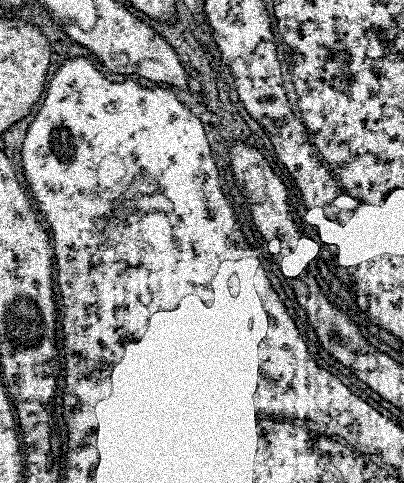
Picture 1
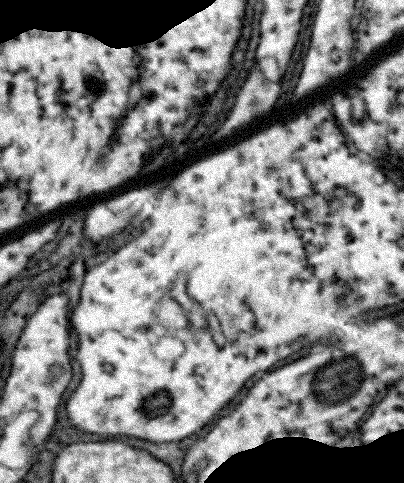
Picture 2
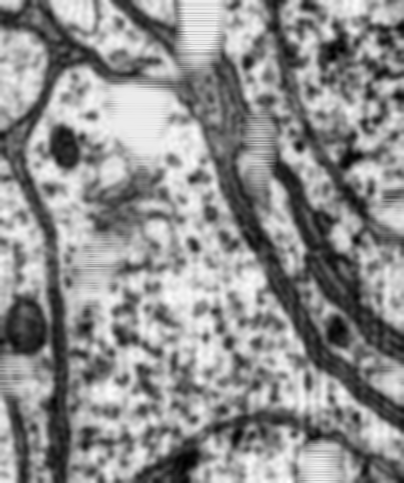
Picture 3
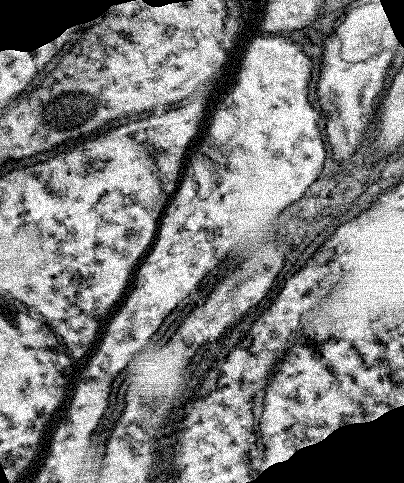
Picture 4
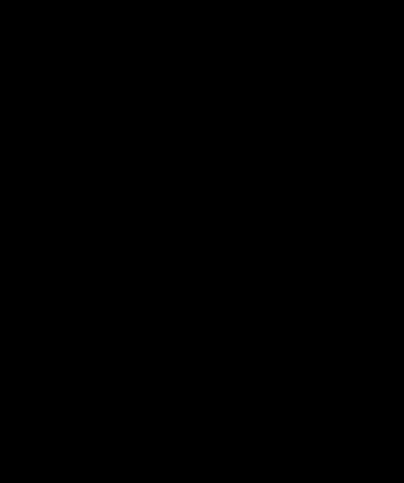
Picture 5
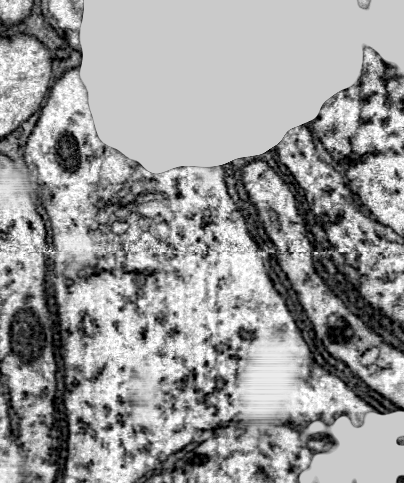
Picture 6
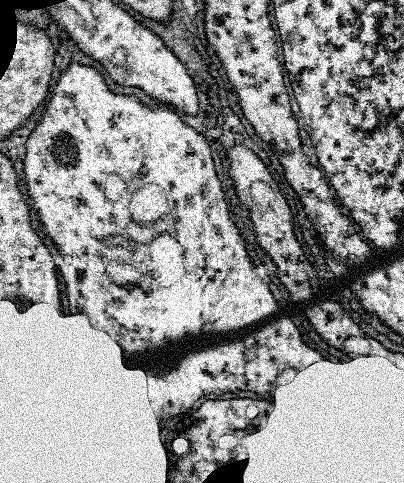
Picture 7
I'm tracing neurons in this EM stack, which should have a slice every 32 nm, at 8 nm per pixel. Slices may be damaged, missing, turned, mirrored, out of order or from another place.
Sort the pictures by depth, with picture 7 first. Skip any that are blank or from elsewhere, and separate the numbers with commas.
7, 2, 1, 3, 4, 6

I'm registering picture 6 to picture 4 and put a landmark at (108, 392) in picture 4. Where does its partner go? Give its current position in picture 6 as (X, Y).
(324, 369)

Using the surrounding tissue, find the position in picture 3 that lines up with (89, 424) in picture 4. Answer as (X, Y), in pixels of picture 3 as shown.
(349, 396)

